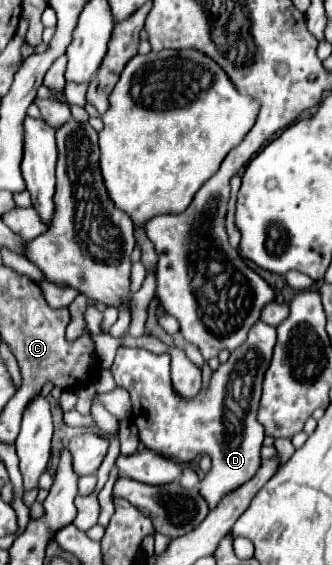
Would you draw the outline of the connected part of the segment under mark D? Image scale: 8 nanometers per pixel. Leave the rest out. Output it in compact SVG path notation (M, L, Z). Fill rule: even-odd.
M264 321L256 323L248 333L244 345L230 353L228 363L220 365L212 373L210 389L202 391L196 399L184 401L180 399L170 381L170 355L154 355L146 349L130 349L120 347L112 365L112 375L118 387L124 387L132 397L132 417L140 433L140 441L174 461L188 461L196 457L198 451L210 455L212 467L210 476L200 482L200 495L206 499L210 511L224 499L228 493L244 485L246 481L256 475L262 457L262 441L264 441L264 427L256 421L260 391L264 371L272 359L272 349L276 343L276 327L266 325ZM240 389L240 393L236 393ZM244 389L244 391L242 391ZM246 395L246 409L242 411L242 423L234 423L236 427L230 429L230 419L226 425L226 407L228 397L244 397Z

